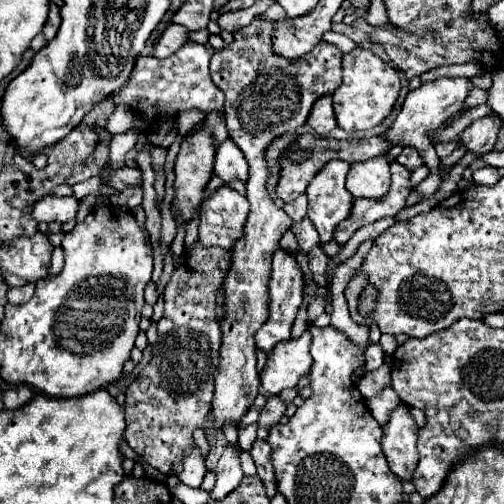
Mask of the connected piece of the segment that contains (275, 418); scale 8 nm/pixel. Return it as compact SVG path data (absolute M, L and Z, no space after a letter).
M271 396L271 398L267 400L267 404L265 404L265 408L263 408L257 424L259 424L261 428L273 428L273 426L279 424L279 420L283 418L285 408L287 408L287 406L285 406L277 396Z

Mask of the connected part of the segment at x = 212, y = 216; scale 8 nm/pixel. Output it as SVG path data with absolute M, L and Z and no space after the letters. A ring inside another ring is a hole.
M221 186L203 202L199 216L199 242L229 250L243 232L249 204L229 186Z

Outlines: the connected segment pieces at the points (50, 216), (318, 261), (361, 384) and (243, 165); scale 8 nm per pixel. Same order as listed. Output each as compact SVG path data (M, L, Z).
M45 196L43 200L39 200L35 206L33 206L33 218L37 222L69 222L77 216L79 212L79 200L69 196L69 198L63 198L63 196Z
M315 244L309 252L309 268L311 268L313 280L319 286L327 284L327 266L329 266L329 256L323 252L321 244Z
M383 364L381 368L367 372L367 374L357 382L357 390L361 392L363 398L369 400L369 398L373 398L381 388L385 388L385 386L391 382L389 378L391 378L391 376L389 376L389 366Z
M227 138L217 146L215 152L215 174L221 176L221 180L227 184L233 178L247 180L247 160L243 152L237 148L237 144Z

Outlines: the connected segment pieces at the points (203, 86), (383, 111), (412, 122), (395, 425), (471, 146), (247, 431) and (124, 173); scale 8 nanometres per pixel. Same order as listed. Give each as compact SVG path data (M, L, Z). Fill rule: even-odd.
M187 42L179 52L163 60L155 56L139 56L129 76L129 82L113 96L115 104L129 106L139 118L143 118L149 124L173 122L177 114L187 110L201 110L205 114L211 112L223 114L225 104L223 90L217 88L209 76L209 60L213 52L215 48L211 44Z
M355 48L353 52L343 54L343 82L333 94L333 108L335 108L337 124L347 132L369 130L381 124L381 120L391 112L399 96L399 90L401 90L399 70L391 68L371 50Z
M413 78L413 80L409 82L409 86L413 86L413 88L419 86L419 88L417 88L417 90L411 90L411 92L407 94L407 98L405 98L405 102L403 102L403 106L401 106L401 112L397 114L393 126L391 126L385 134L389 136L391 146L395 146L395 144L401 146L401 142L409 142L409 146L417 148L417 152L423 156L423 162L425 162L427 168L439 170L441 158L437 156L435 146L433 146L431 140L427 138L427 132L433 130L433 128L437 128L437 126L441 126L441 124L447 122L453 114L457 114L457 112L463 108L467 94L469 94L475 86L473 86L471 78L437 78L437 80L425 82L425 84L421 84L421 78Z
M399 404L399 408L391 412L381 438L381 448L389 462L389 468L399 478L411 480L411 474L417 466L417 434L419 426L415 424L409 408L405 404Z
M489 114L479 120L475 120L463 134L459 144L467 146L467 150L473 150L475 156L483 156L493 150L497 132L503 126L503 118L499 114Z
M251 424L251 426L247 426L247 428L241 428L239 430L239 446L241 446L241 450L251 450L251 444L255 442L255 434L257 434L257 424Z
M125 166L125 168L121 168L121 170L109 180L109 184L111 184L117 192L123 192L125 188L135 188L135 186L143 184L143 172L141 172L141 168L129 168L129 166Z

